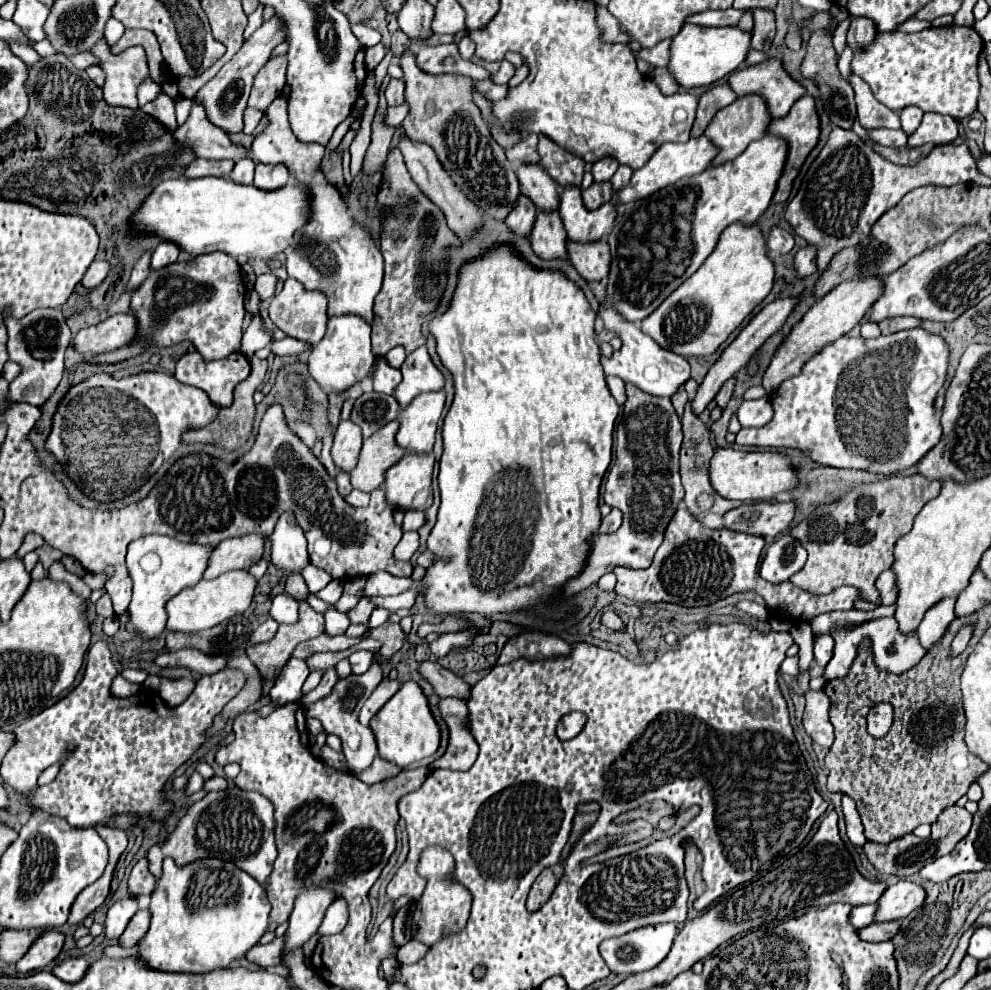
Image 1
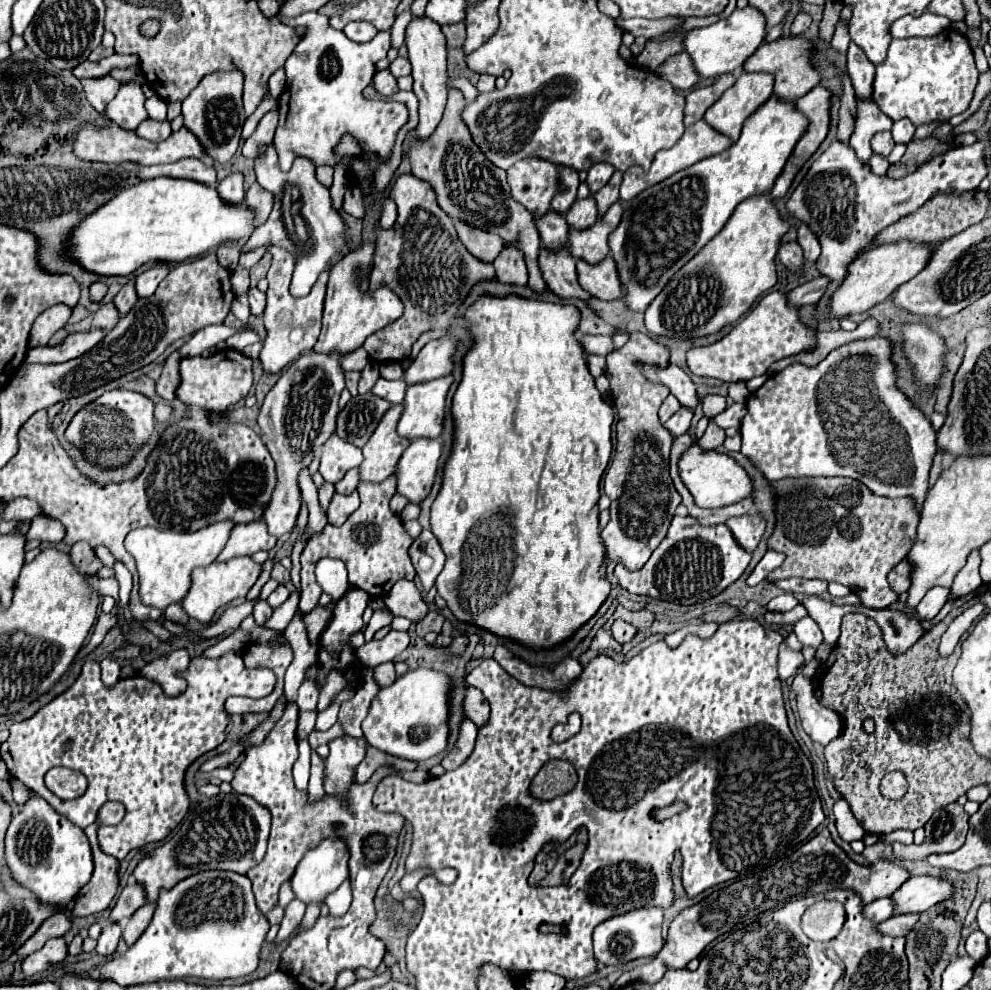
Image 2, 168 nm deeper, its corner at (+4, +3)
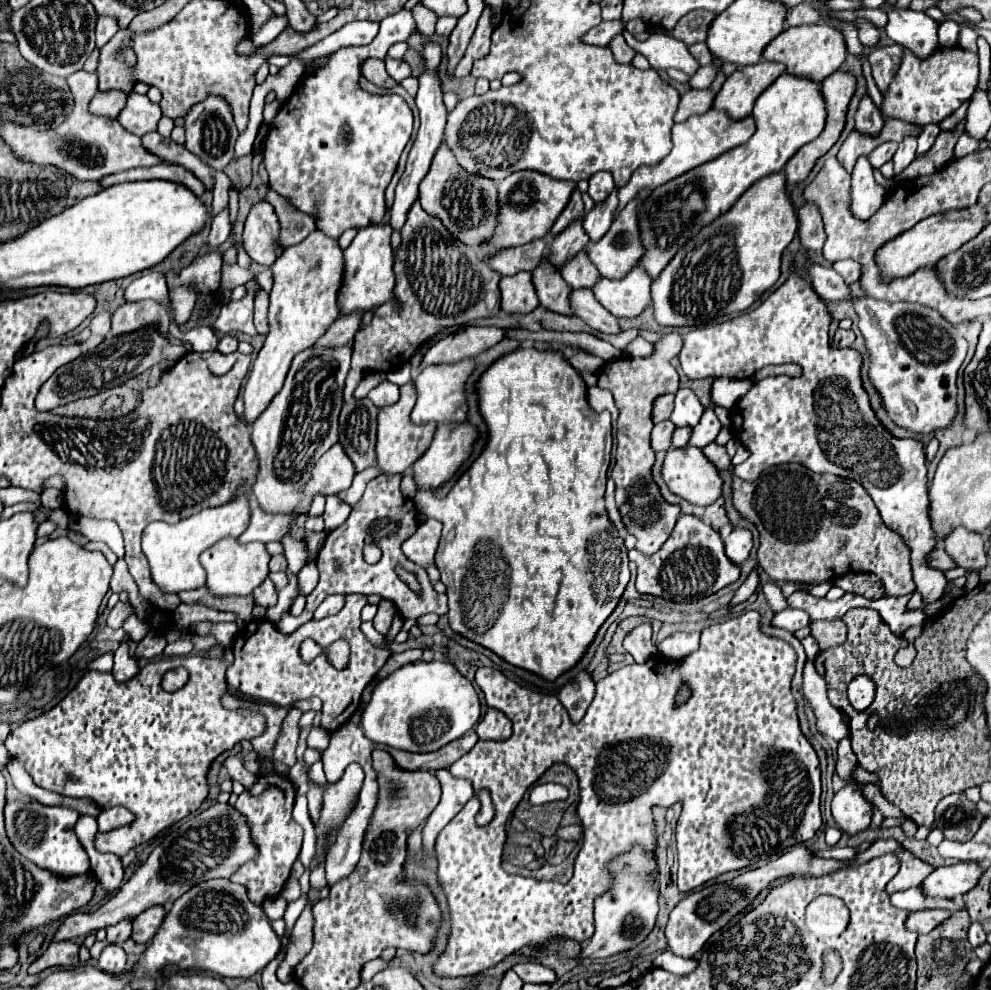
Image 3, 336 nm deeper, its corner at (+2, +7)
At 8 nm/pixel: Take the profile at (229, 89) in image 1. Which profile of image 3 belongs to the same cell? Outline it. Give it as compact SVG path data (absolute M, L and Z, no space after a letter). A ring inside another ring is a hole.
M209 94L205 100L193 104L185 116L185 132L187 132L185 148L191 150L195 156L199 156L203 162L207 162L213 170L223 170L233 160L235 154L233 146L237 142L239 130L233 122L231 104L223 96Z

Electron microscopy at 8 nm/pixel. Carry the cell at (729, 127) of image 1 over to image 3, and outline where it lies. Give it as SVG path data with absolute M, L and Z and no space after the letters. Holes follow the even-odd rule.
M761 60L753 66L737 68L725 80L723 88L715 96L713 108L723 110L729 118L735 118L735 120L747 118L759 94L767 90L783 72L785 72L783 64L767 62L767 60Z

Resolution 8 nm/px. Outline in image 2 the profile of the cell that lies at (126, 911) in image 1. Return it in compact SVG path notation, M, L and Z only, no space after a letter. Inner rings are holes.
M107 924L97 940L97 954L105 958L113 958L117 944L121 938L121 926L119 924Z

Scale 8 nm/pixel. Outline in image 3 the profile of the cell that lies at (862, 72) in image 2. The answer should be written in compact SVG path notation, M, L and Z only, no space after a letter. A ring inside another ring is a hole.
M865 94L861 98L861 102L859 102L859 108L855 112L855 126L857 126L859 132L871 134L871 136L877 134L881 130L881 126L883 126L883 114L873 104L873 100L871 100L869 94Z

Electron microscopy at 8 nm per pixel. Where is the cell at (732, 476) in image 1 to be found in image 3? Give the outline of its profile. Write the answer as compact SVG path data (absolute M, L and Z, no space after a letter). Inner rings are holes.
M695 446L669 448L667 456L665 456L665 464L663 464L663 478L669 484L671 492L675 492L677 496L681 496L687 502L697 504L697 506L709 506L717 498L721 498L723 484L725 484L721 472L715 466L711 466L711 462L701 452L701 448L695 448Z

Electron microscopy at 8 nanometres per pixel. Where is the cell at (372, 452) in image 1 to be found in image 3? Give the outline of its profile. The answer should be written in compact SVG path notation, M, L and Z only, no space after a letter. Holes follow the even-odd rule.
M405 384L401 386L401 398L399 402L391 404L391 406L383 406L379 410L379 426L377 426L377 468L383 474L401 474L405 470L409 470L413 466L413 462L423 454L423 450L427 450L435 426L411 426L409 422L409 414L415 406L415 386L413 384Z

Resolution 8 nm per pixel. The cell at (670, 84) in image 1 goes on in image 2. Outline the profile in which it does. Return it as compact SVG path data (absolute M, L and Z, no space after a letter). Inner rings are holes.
M687 52L669 57L656 70L660 76L679 90L691 90L699 84L701 76L697 74L691 56Z

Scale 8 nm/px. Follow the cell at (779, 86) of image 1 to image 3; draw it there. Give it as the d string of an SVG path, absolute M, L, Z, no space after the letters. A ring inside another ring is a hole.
M813 24L813 26L799 26L799 28L787 28L783 30L775 40L767 44L763 50L763 58L771 62L781 62L785 64L785 72L799 76L799 78L809 78L815 84L821 84L829 74L837 72L839 66L845 60L845 40L843 36L827 26L827 24Z

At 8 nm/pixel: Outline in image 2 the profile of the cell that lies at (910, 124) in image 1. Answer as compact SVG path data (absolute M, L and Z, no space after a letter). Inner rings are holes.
M897 120L891 128L891 134L893 134L893 140L897 144L909 144L913 140L913 134L915 134L915 128L909 120Z

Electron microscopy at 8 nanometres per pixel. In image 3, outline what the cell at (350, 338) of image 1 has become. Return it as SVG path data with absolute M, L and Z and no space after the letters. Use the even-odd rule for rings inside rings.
M367 226L357 232L349 248L343 250L345 270L343 282L337 296L339 316L351 312L369 312L381 304L399 304L395 296L395 276L393 276L393 252L391 252L391 226Z

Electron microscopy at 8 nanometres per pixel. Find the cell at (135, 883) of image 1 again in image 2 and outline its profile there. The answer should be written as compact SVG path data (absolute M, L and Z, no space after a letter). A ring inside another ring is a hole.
M135 884L125 886L117 904L115 904L115 908L109 914L109 922L117 922L117 924L123 926L133 916L133 912L137 908L141 908L145 902L147 902L147 898L145 898L141 886L135 886Z

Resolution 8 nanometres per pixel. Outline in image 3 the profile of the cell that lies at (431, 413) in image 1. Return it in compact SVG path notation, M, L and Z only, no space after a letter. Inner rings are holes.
M465 358L463 362L447 364L447 366L425 366L417 378L415 378L415 390L417 390L417 404L411 412L413 424L451 424L451 422L465 422L467 418L467 402L465 402L465 382L475 366L473 358Z

